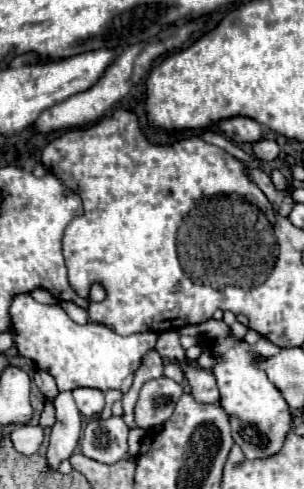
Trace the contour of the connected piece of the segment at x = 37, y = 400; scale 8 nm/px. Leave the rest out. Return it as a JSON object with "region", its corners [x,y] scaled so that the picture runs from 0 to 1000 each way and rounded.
{"region":[[[109,789],[109,802],[102,802],[102,826],[109,826],[109,855],[102,855],[102,867],[128,867],[128,847],[141,838],[141,826],[148,826],[148,814],[135,810],[135,802]]]}

